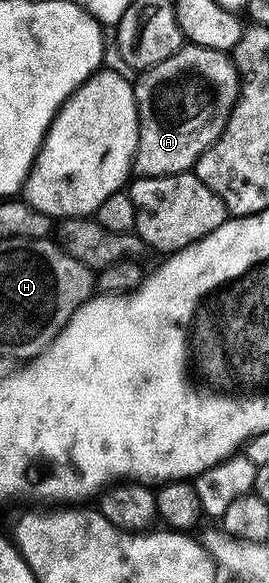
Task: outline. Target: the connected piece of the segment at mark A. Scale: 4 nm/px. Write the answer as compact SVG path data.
M185 44L162 63L143 70L135 78L136 110L140 112L138 143L132 157L131 172L136 177L168 177L171 173L186 173L197 159L220 137L221 118L227 119L236 101L238 70L227 52L207 49L201 45Z

